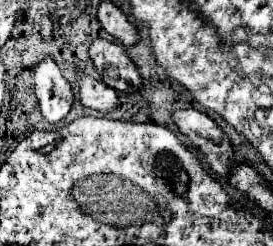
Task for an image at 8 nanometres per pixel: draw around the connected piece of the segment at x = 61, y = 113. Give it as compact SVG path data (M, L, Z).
M44 57L32 67L30 75L42 115L50 123L58 123L60 119L64 119L72 107L72 87L62 77L58 65L50 57Z

